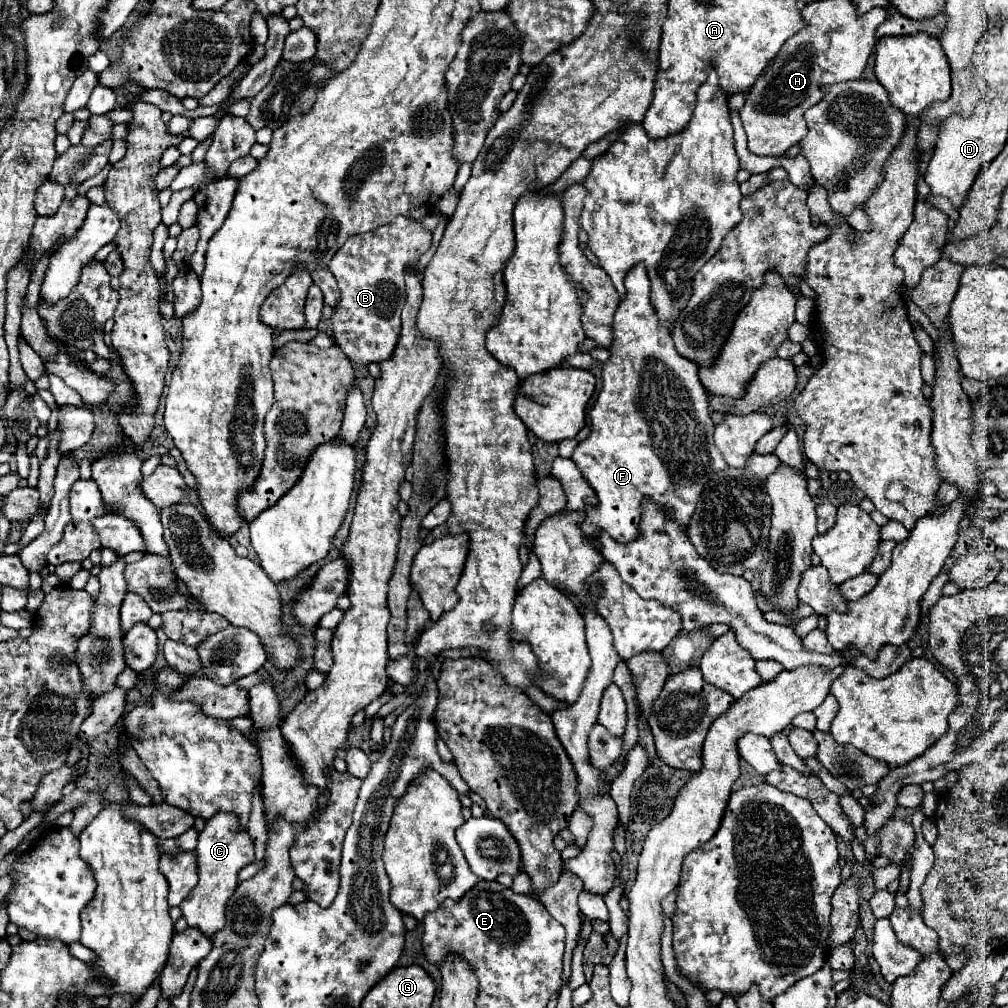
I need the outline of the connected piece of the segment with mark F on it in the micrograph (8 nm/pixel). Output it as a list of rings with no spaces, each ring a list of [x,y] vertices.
[[[636,265],[628,277],[626,277],[626,299],[618,305],[616,309],[616,315],[614,315],[614,343],[610,347],[610,361],[604,363],[604,369],[602,369],[602,381],[604,381],[604,387],[602,387],[602,393],[598,395],[592,411],[590,411],[590,437],[584,439],[582,443],[578,443],[578,447],[574,449],[572,453],[572,461],[578,465],[578,469],[584,473],[586,481],[590,483],[590,487],[594,489],[596,497],[598,497],[598,507],[586,507],[586,521],[582,523],[582,533],[588,541],[596,543],[600,533],[606,531],[614,541],[618,543],[630,543],[634,539],[640,537],[640,513],[642,513],[642,501],[644,499],[650,499],[654,501],[656,505],[662,507],[662,511],[672,517],[682,529],[688,527],[690,523],[690,517],[694,515],[694,509],[696,509],[696,503],[700,499],[700,493],[704,489],[704,485],[708,483],[708,479],[712,477],[712,473],[718,473],[718,471],[724,471],[728,467],[728,463],[724,461],[724,457],[718,453],[716,445],[714,445],[714,423],[712,423],[712,417],[710,417],[710,405],[708,405],[708,393],[706,389],[702,387],[700,379],[698,379],[698,365],[694,365],[692,361],[688,361],[686,357],[680,357],[680,353],[676,351],[674,347],[674,341],[670,337],[670,331],[660,327],[658,325],[658,317],[656,317],[656,311],[652,309],[652,303],[650,303],[650,283],[646,279],[646,271],[644,271],[644,265]]]

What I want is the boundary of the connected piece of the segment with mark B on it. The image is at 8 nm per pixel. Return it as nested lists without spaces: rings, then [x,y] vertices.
[[[400,217],[390,225],[350,237],[328,263],[342,299],[332,315],[336,345],[356,365],[382,363],[392,357],[400,335],[400,311],[404,307],[404,269],[430,249],[432,233],[420,221]]]

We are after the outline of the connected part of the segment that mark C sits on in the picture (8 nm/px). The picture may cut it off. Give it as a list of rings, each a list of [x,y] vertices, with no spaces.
[[[218,813],[204,831],[198,835],[198,847],[196,847],[196,865],[198,865],[198,885],[192,889],[192,893],[182,901],[180,909],[184,913],[184,919],[188,921],[188,927],[200,929],[206,937],[212,937],[216,931],[224,929],[226,925],[226,903],[232,897],[236,885],[238,885],[238,873],[242,867],[254,861],[254,843],[248,833],[236,833],[232,829],[236,825],[236,817],[228,813]]]

